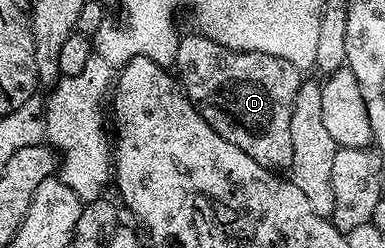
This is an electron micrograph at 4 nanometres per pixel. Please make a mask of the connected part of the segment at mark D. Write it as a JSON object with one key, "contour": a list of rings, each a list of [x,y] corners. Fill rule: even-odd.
{"contour":[[[194,32],[180,39],[175,70],[185,93],[204,107],[205,119],[223,140],[243,148],[251,160],[268,170],[288,171],[292,163],[291,114],[303,81],[295,64],[279,60],[279,56],[230,50],[216,38]]]}

